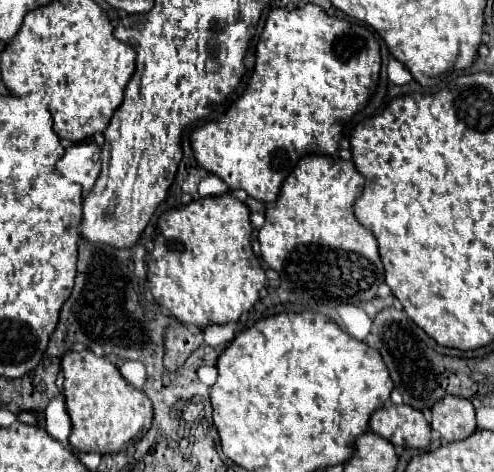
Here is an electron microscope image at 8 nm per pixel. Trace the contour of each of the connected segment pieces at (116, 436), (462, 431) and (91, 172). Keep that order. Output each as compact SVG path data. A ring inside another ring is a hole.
M91 350L67 352L61 362L65 384L65 406L73 422L69 444L79 452L113 454L123 452L151 428L153 406L151 400L125 382L119 368L107 358L97 358Z
M447 396L433 408L431 428L441 434L441 442L457 442L469 438L477 430L475 408L465 398Z
M81 142L65 150L65 156L57 162L57 170L71 184L81 184L83 192L89 192L101 172L101 150L95 142Z

